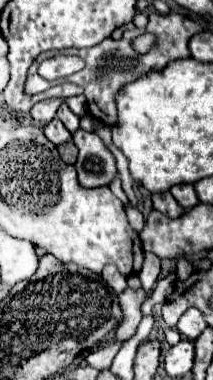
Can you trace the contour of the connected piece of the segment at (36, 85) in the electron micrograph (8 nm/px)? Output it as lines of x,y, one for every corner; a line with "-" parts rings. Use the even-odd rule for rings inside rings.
43,52
43,54
39,54
39,56
35,58
35,62
33,62
31,68
29,68
29,76
27,76
27,84
25,84
25,94
39,94
39,92
45,92
47,88
55,86
55,82
47,82
47,80
43,80
43,78
37,74
37,66
39,66
45,58
49,58
49,56
53,56
53,54
57,54
57,52

